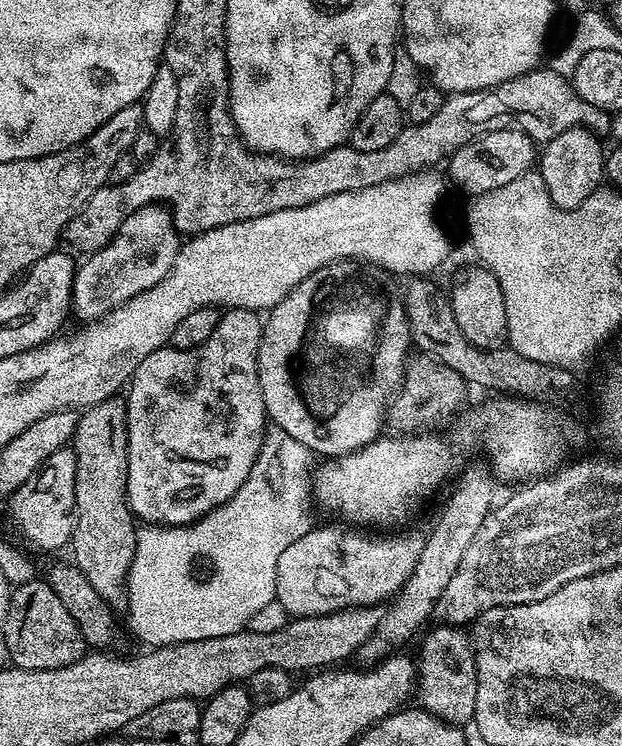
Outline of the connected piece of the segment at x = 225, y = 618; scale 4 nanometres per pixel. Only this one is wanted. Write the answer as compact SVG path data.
M269 423L264 430L264 441L260 443L258 458L254 462L246 482L242 482L242 486L238 490L238 494L234 494L234 498L230 498L212 512L207 512L202 519L195 520L192 524L141 527L136 533L134 562L128 571L126 585L126 609L128 608L129 624L127 627L130 629L131 635L137 641L140 639L144 646L153 649L245 631L251 625L248 623L268 603L276 600L276 571L278 570L278 557L281 556L282 550L286 550L286 546L290 546L290 542L298 542L298 538L302 538L302 534L306 534L314 526L314 520L312 520L312 460L314 461L314 453L306 446L302 446L302 442L298 442L298 438L290 438L290 434L286 434L286 430L282 430L282 426Z

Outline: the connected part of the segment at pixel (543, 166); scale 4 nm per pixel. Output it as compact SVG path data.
M581 126L568 128L543 145L538 156L538 171L540 183L552 199L553 208L576 208L601 187L606 148L600 145L600 140L597 133Z

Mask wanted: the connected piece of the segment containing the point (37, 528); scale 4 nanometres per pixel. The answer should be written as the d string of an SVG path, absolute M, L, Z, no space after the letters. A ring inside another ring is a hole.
M71 447L59 448L10 498L12 520L18 531L24 535L28 544L52 552L69 543L72 539L72 522L76 507L74 506L74 474L76 473L76 455Z

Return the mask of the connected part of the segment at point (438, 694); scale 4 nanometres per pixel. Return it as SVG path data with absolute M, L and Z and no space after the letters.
M443 622L435 625L437 628L429 627L423 633L424 641L420 644L420 660L416 664L417 682L414 689L414 696L419 707L425 712L434 714L439 720L445 724L454 724L464 726L475 717L476 703L478 702L478 674L476 673L476 649L474 640L471 635L468 636L463 627L455 624L446 624Z

